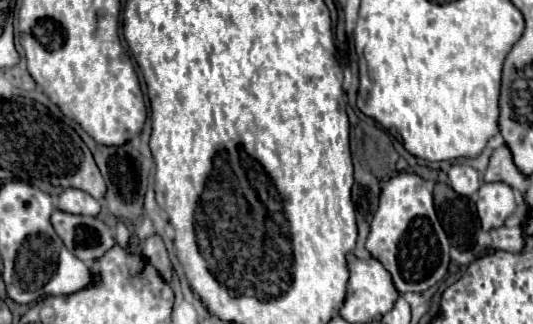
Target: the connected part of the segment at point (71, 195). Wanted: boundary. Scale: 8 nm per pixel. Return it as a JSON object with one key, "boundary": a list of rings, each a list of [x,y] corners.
{"boundary":[[[65,189],[59,195],[57,209],[65,213],[73,213],[73,215],[93,215],[95,217],[101,211],[101,203],[81,189]]]}

